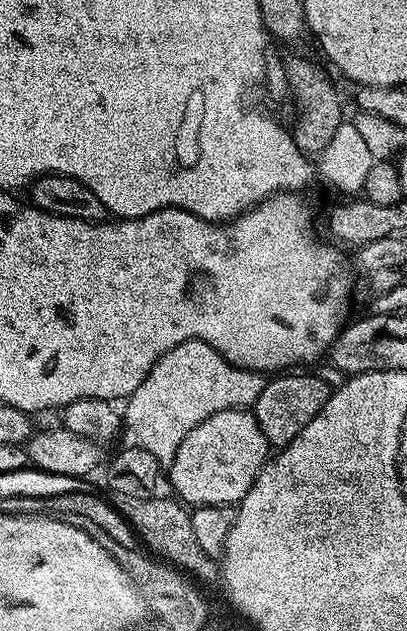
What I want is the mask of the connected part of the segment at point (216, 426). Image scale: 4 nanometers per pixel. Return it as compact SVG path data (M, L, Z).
M227 408L225 412L206 418L186 438L182 438L182 446L178 446L178 454L174 454L172 463L167 465L166 480L172 483L177 497L188 506L236 506L248 491L256 484L256 475L270 459L270 445L266 434L262 434L262 426L258 426L255 415L242 408Z

